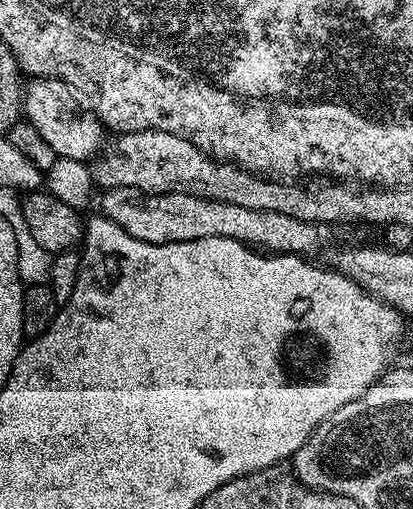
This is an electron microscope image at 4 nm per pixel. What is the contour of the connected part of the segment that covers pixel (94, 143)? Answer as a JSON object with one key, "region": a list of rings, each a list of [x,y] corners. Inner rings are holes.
{"region":[[[37,77],[29,82],[32,83],[29,86],[27,83],[22,90],[22,114],[30,125],[38,128],[38,136],[42,136],[42,140],[46,140],[46,144],[50,144],[52,151],[61,158],[73,158],[79,162],[91,159],[101,149],[100,137],[106,134],[100,119],[91,112],[83,114],[80,111],[81,99],[65,82]]]}

